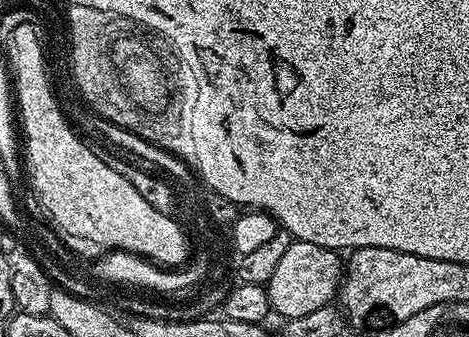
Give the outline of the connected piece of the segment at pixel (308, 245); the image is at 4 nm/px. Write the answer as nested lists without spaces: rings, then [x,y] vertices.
[[[293,239],[292,245],[282,254],[278,262],[278,267],[274,269],[274,274],[270,274],[267,282],[268,289],[268,307],[273,313],[284,316],[285,321],[294,318],[302,318],[302,314],[310,314],[319,308],[329,307],[337,295],[342,279],[342,256],[341,253],[331,248],[314,246],[314,242],[302,242]]]

